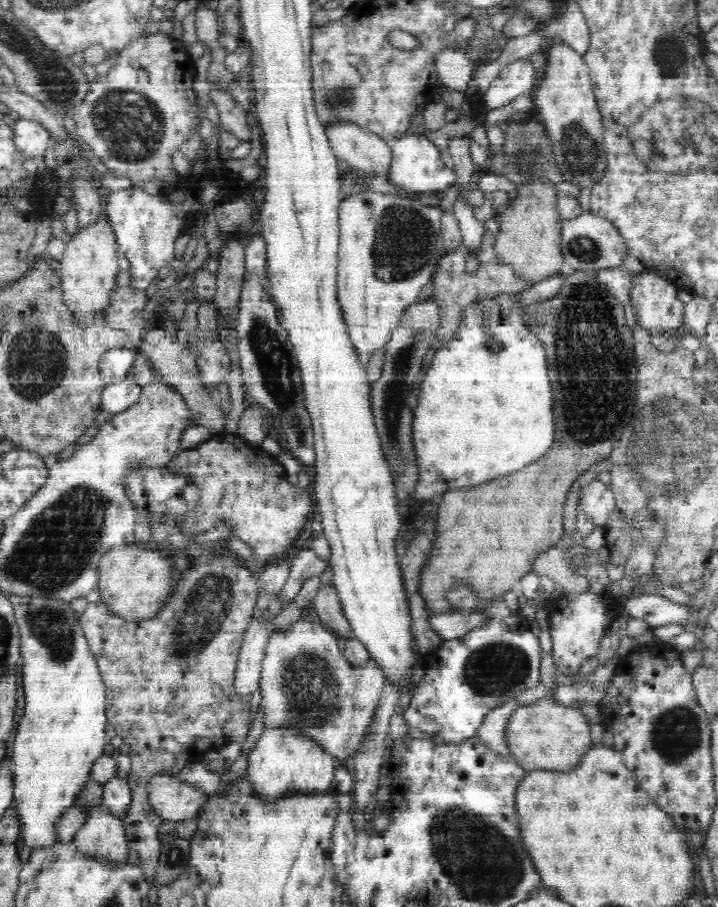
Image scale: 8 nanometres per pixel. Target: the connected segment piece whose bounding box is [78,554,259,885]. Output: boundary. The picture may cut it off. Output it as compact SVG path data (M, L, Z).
M220 556L216 562L212 564L190 565L190 567L181 574L175 590L169 595L168 600L164 602L164 606L160 608L148 619L140 619L138 621L128 621L120 615L114 614L106 604L98 601L97 603L88 603L86 608L79 617L79 625L84 636L88 641L88 646L94 658L96 659L101 679L105 684L106 689L106 714L107 722L110 726L114 726L116 734L122 738L124 744L130 746L129 758L131 760L131 771L129 772L127 782L132 790L132 804L126 816L121 818L124 830L127 834L128 843L131 844L131 849L135 850L140 857L138 866L143 872L144 878L149 885L154 882L154 876L157 874L159 855L161 854L161 847L163 846L158 839L158 828L162 824L162 819L152 809L152 804L149 802L148 783L153 778L152 774L158 774L163 771L164 774L179 774L180 770L192 762L202 762L204 755L208 752L219 752L228 742L244 742L250 726L252 726L252 712L250 711L250 701L240 699L236 689L234 689L234 676L236 676L236 662L238 662L238 652L243 643L243 636L245 630L249 626L249 622L256 606L256 599L258 596L258 582L250 580L252 572L248 568L238 566L236 562L230 562L228 556Z

